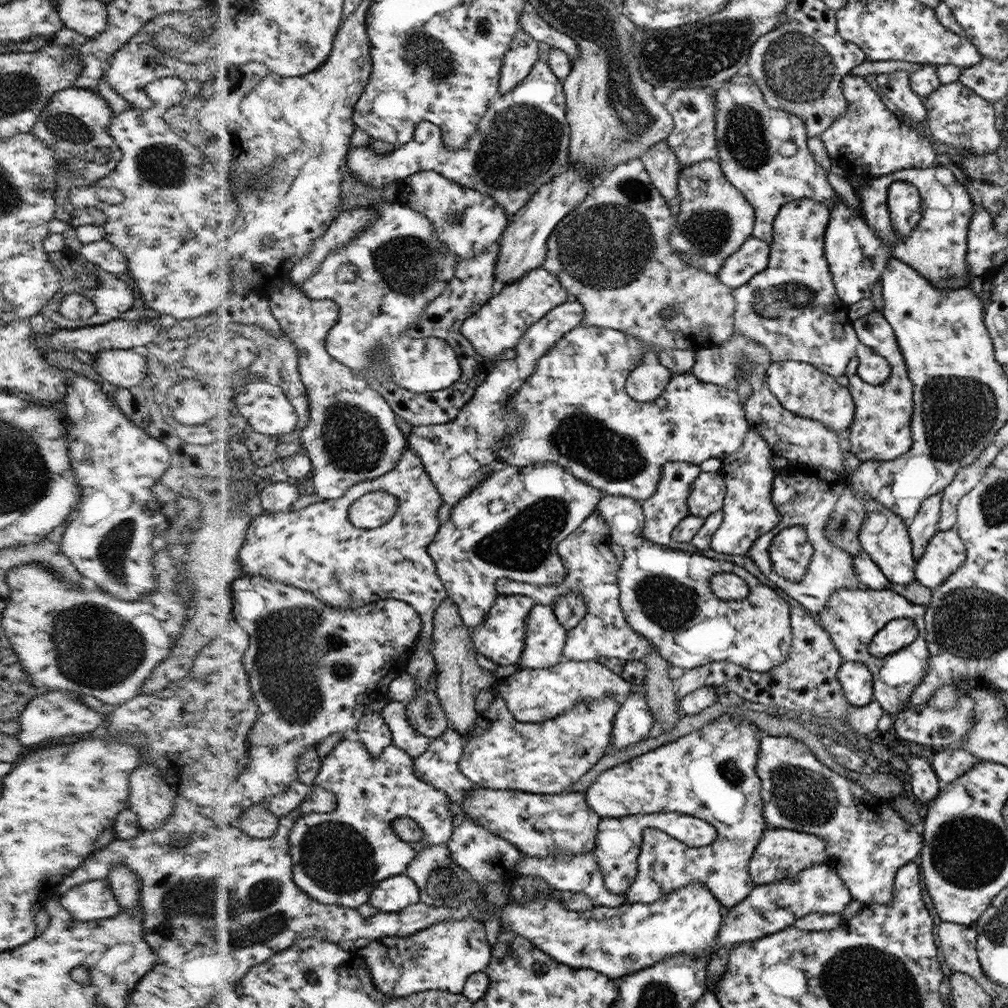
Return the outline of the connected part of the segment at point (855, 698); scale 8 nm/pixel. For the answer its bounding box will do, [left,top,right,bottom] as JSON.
[837,661,876,706]

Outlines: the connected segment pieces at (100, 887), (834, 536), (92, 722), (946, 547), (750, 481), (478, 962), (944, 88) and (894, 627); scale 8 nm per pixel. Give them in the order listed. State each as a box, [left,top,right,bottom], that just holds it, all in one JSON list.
[[60,879,121,922],[826,483,867,556],[18,691,106,746],[915,528,967,590],[712,431,780,556],[357,918,492,997],[921,81,1004,155],[868,618,916,658]]

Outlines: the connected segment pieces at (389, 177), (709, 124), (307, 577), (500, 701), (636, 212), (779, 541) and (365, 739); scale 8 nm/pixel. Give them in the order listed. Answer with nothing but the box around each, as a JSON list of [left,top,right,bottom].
[[349,57,570,215],[665,88,720,167],[241,448,449,646],[461,691,620,794],[541,158,736,402],[769,525,814,583],[358,710,395,757]]

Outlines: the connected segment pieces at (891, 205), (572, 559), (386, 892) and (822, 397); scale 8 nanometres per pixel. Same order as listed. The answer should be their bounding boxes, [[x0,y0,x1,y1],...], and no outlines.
[[888,181,921,240],[496,512,654,662],[370,874,421,913],[768,361,863,475]]

